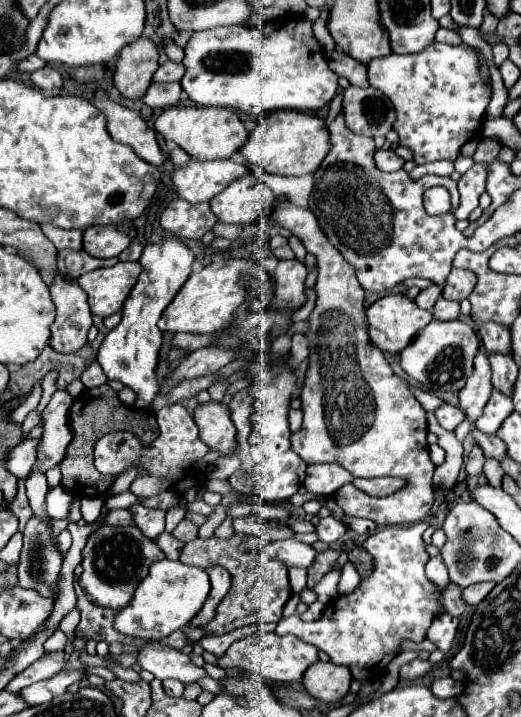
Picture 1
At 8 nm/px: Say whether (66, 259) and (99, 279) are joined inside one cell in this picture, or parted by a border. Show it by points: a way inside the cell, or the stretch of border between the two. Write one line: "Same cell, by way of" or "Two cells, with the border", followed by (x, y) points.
Two cells, with the border (77, 280), (80, 279), (84, 274), (99, 269), (99, 267), (112, 267), (120, 261)

